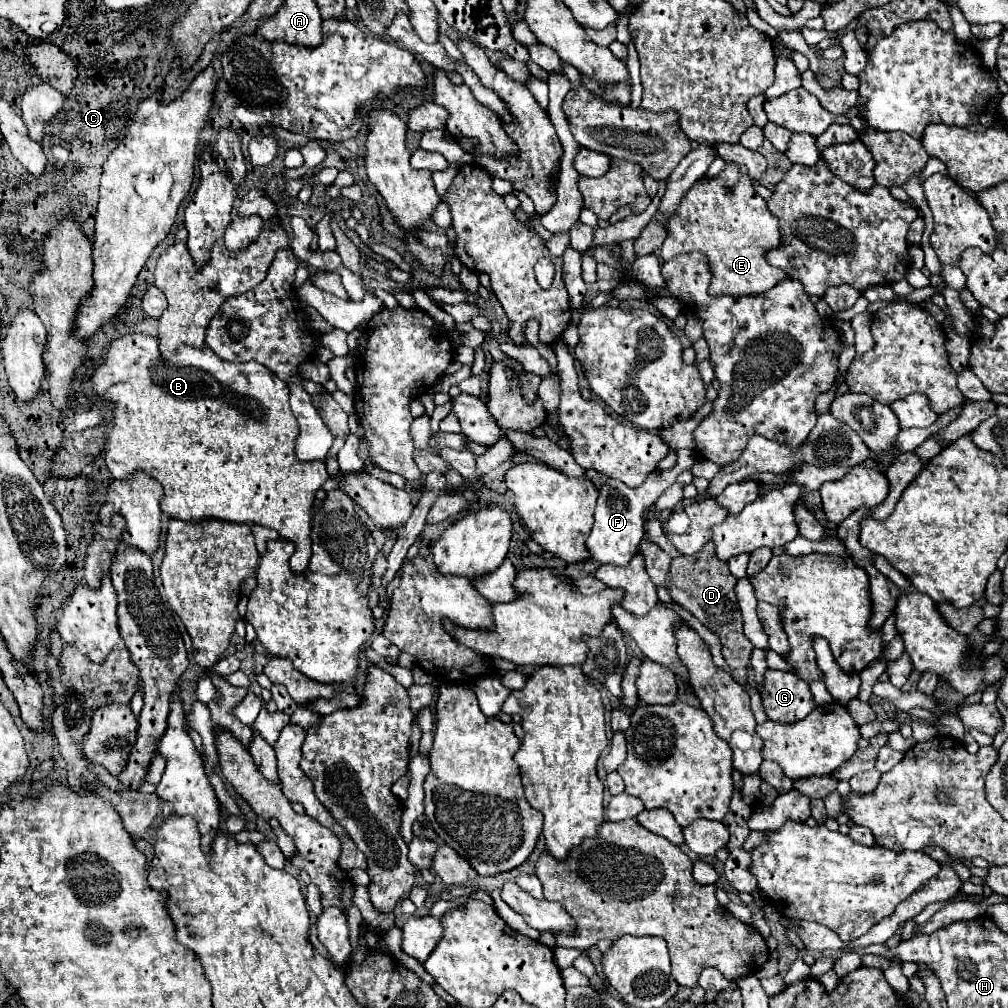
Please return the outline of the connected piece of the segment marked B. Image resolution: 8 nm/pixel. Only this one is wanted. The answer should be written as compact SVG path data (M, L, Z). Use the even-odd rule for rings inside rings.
M134 333L134 335L124 335L118 341L114 341L108 349L108 355L104 357L102 365L94 371L92 375L92 383L94 383L94 391L98 395L102 395L104 399L116 403L114 409L114 427L112 433L108 435L106 441L106 465L110 469L110 473L114 475L114 479L130 479L136 471L142 471L150 477L154 477L156 481L160 481L160 485L164 487L164 505L162 505L162 513L170 519L180 519L184 523L202 523L204 519L218 519L218 521L228 521L228 523L250 523L250 525L262 525L268 529L274 529L280 533L282 539L288 539L294 543L296 551L290 557L290 569L294 571L294 575L300 575L308 563L310 563L310 555L312 555L312 541L310 541L310 531L312 531L312 507L314 507L314 499L316 499L316 491L328 481L328 473L326 473L326 461L298 461L296 459L296 439L300 435L296 417L290 411L288 405L288 385L284 381L280 381L272 371L268 371L264 365L252 361L252 363L226 363L220 361L208 347L204 351L198 351L198 365L196 363L186 363L188 359L184 359L182 355L176 359L164 359L160 357L158 351L158 341L154 337L142 335L142 333Z

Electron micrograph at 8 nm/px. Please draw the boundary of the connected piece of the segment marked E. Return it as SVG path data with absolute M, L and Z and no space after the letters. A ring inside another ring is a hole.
M728 163L726 169L714 177L714 179L700 179L682 199L676 215L668 221L668 237L660 247L660 257L664 261L674 259L682 253L702 253L708 259L710 271L712 271L712 283L710 283L710 295L762 295L770 289L774 289L778 283L786 281L788 275L776 267L772 267L766 261L766 255L772 249L778 249L782 245L780 237L780 225L778 217L770 213L766 201L756 193L754 183L748 175L742 175L738 171L738 165ZM732 187L732 193L726 193L726 189Z

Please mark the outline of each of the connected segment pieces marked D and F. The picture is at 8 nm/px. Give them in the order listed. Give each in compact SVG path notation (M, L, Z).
M710 541L706 543L700 551L694 555L684 555L678 559L672 559L670 565L672 573L672 583L668 585L668 593L676 603L680 603L686 611L690 611L700 623L704 623L708 629L712 629L720 641L722 641L722 655L728 663L728 667L734 669L734 679L746 687L746 691L752 697L752 711L758 723L764 723L768 717L762 709L762 701L758 691L750 689L746 685L746 665L750 659L750 653L754 645L746 639L742 631L742 619L740 619L740 607L736 607L736 595L734 595L734 585L736 577L728 571L728 561L722 561L716 557L716 545Z
M678 449L678 461L672 469L668 471L652 471L646 481L636 487L636 489L630 489L626 487L622 481L616 481L616 479L608 479L602 487L600 487L600 497L598 497L598 507L596 507L596 513L594 513L594 527L592 527L592 533L590 537L586 539L586 549L590 553L590 561L596 563L596 565L606 565L606 563L612 563L612 565L628 565L630 559L638 553L638 545L644 537L644 527L642 527L642 511L654 503L674 481L676 477L692 467L692 463L696 461L696 453L692 449Z

